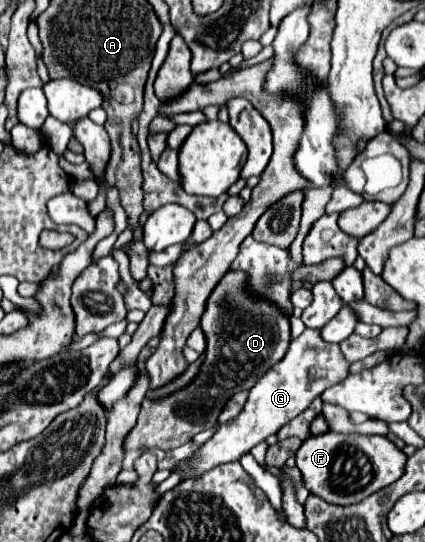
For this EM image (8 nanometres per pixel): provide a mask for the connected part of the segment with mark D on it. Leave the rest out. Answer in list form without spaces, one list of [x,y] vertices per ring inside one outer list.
[[[231,270],[213,288],[211,296],[207,298],[205,312],[201,318],[201,330],[205,334],[207,348],[205,348],[205,358],[199,368],[199,374],[193,378],[193,382],[189,386],[185,386],[165,398],[159,398],[159,400],[145,398],[143,400],[139,420],[137,420],[135,428],[131,430],[131,436],[127,436],[125,450],[137,450],[137,448],[171,450],[171,448],[177,448],[177,446],[189,442],[201,430],[217,428],[219,412],[225,408],[227,400],[237,392],[251,390],[255,386],[255,382],[283,358],[283,354],[287,352],[287,346],[291,342],[291,326],[289,326],[291,316],[287,312],[283,312],[277,304],[269,302],[267,298],[253,294],[247,286],[247,280],[249,280],[249,276],[245,272]]]

